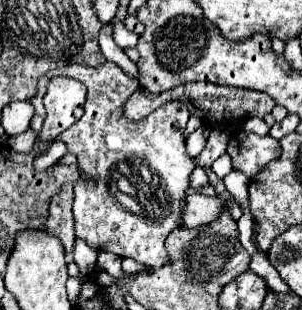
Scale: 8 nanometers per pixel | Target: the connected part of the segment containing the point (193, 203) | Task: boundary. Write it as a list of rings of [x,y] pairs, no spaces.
[[[201,193],[187,195],[187,199],[183,201],[183,213],[181,213],[183,227],[207,225],[207,223],[215,221],[215,217],[221,213],[221,209],[223,209],[223,205],[215,197],[207,197]]]

